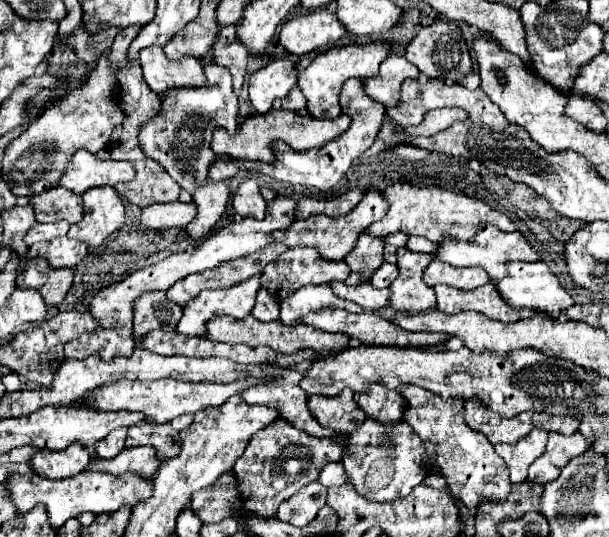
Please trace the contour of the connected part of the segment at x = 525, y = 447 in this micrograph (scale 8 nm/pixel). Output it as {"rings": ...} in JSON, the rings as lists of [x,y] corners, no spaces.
{"rings":[[[532,429],[530,435],[520,439],[518,443],[512,445],[496,445],[498,455],[504,459],[508,471],[510,471],[510,481],[512,483],[522,483],[528,477],[528,467],[538,459],[546,447],[548,433],[542,429]]]}

